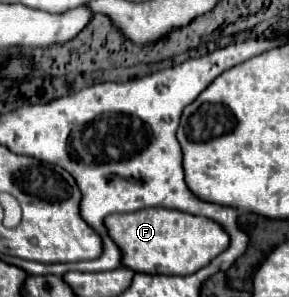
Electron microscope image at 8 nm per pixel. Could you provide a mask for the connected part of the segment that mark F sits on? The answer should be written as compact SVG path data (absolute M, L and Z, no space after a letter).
M147 208L131 214L111 214L103 224L121 250L121 266L143 274L187 276L207 266L229 246L229 236L217 222L179 210Z

